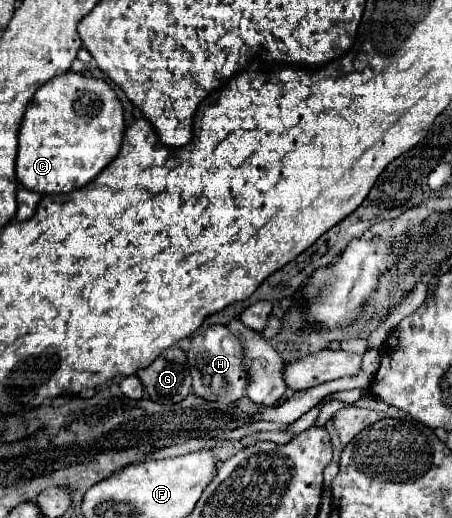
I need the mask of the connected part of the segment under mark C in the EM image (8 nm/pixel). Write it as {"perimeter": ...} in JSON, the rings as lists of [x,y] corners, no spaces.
{"perimeter":[[[71,70],[51,78],[35,92],[21,120],[17,180],[37,194],[69,194],[87,186],[119,154],[123,126],[123,106],[105,80]]]}

